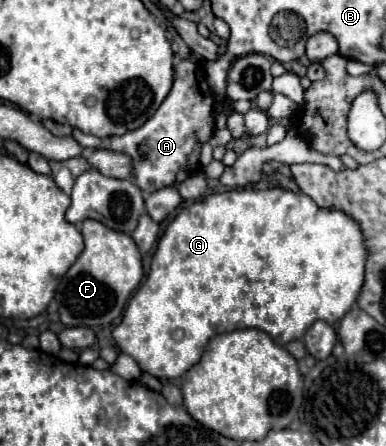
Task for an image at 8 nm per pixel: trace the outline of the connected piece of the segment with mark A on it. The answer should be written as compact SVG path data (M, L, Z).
M185 58L177 66L175 82L159 110L137 130L127 132L123 136L111 136L107 150L127 154L133 160L133 182L143 192L155 192L173 184L177 172L195 170L197 164L189 166L189 156L195 144L207 144L215 134L215 96L205 80L203 68Z

